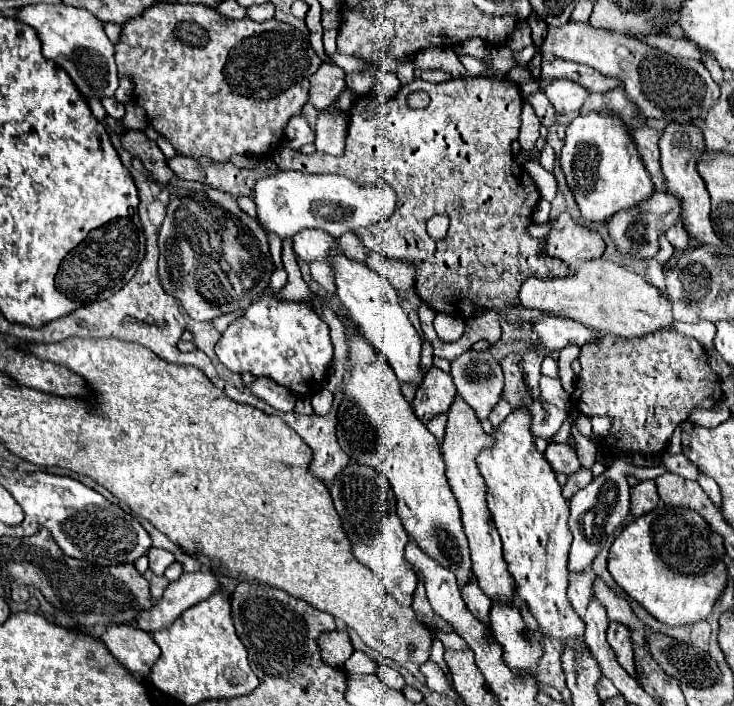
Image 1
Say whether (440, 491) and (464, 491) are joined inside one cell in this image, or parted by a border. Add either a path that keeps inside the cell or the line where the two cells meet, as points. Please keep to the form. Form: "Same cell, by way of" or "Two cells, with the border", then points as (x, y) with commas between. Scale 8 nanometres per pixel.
Two cells, with the border (440, 442), (442, 458), (446, 467), (445, 475), (447, 476), (449, 487), (451, 487), (451, 491), (459, 504), (463, 527), (467, 534), (472, 571)

